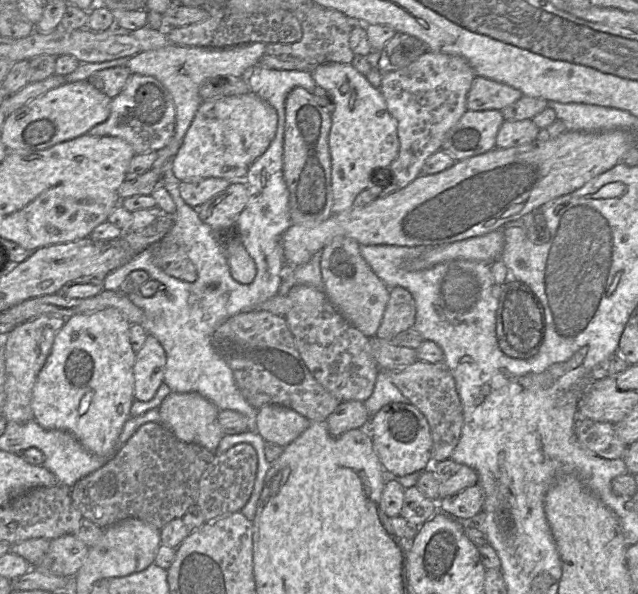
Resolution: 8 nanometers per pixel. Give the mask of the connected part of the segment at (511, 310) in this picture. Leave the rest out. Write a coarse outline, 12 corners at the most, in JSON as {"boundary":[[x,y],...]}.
{"boundary":[[507,277],[496,337],[514,359],[535,356],[544,311],[525,283]]}

